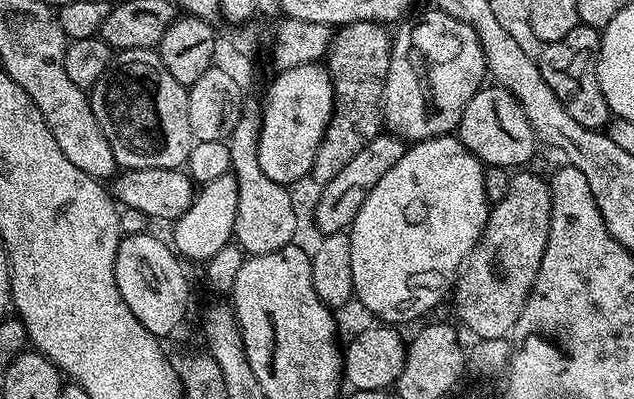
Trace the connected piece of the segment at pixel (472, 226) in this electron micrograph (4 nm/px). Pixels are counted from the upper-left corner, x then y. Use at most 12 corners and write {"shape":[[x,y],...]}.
{"shape":[[456,134],[414,142],[352,227],[382,324],[454,290],[489,220]]}

